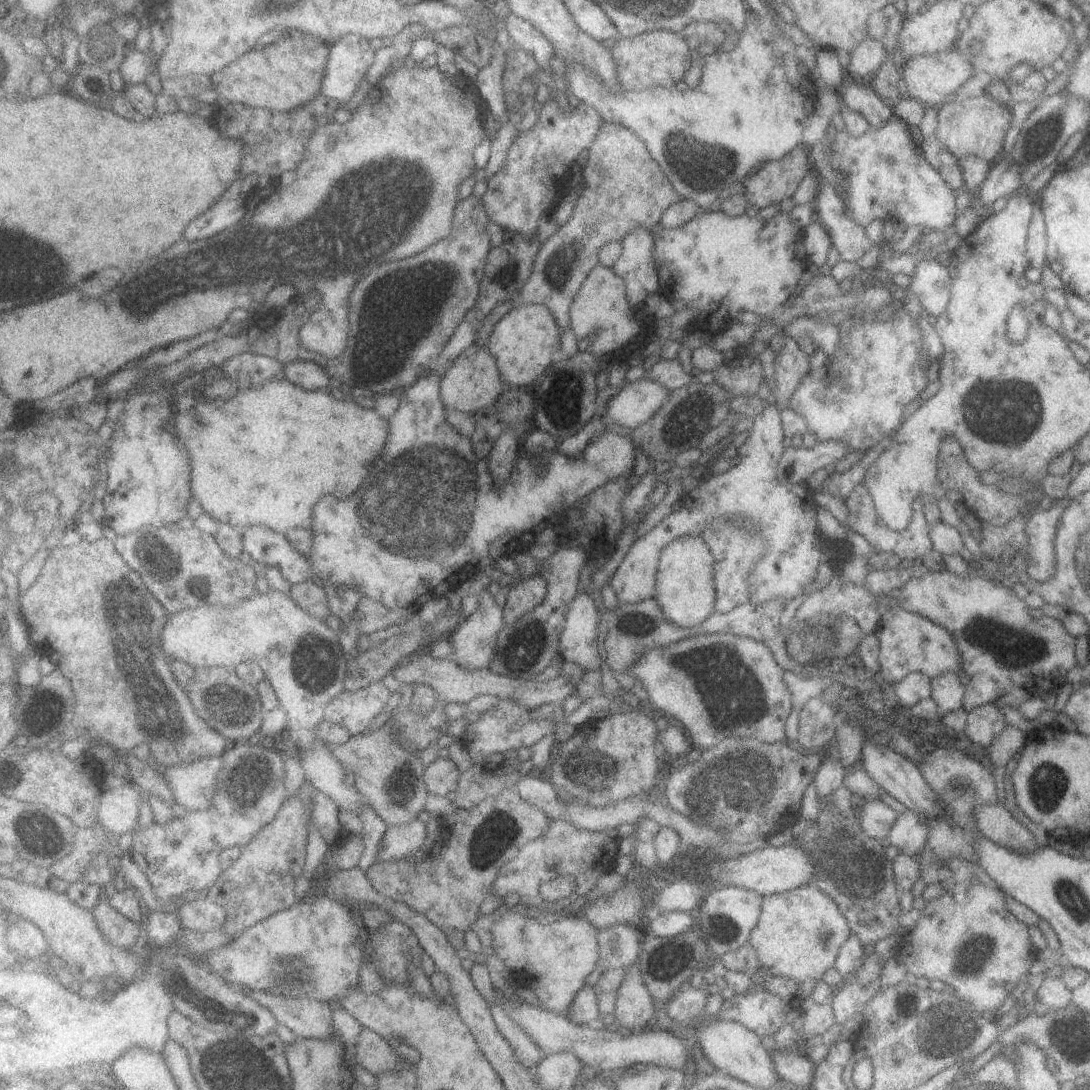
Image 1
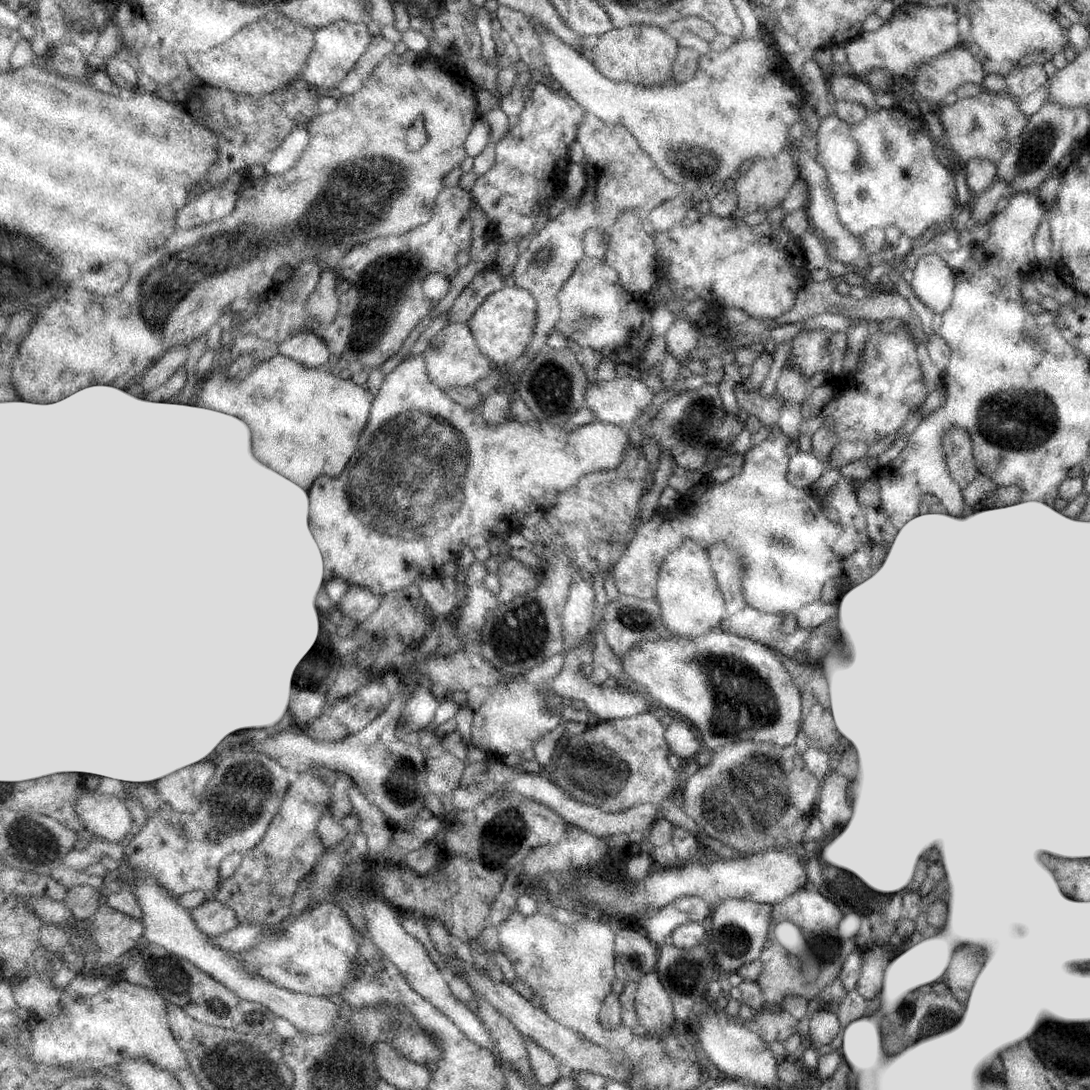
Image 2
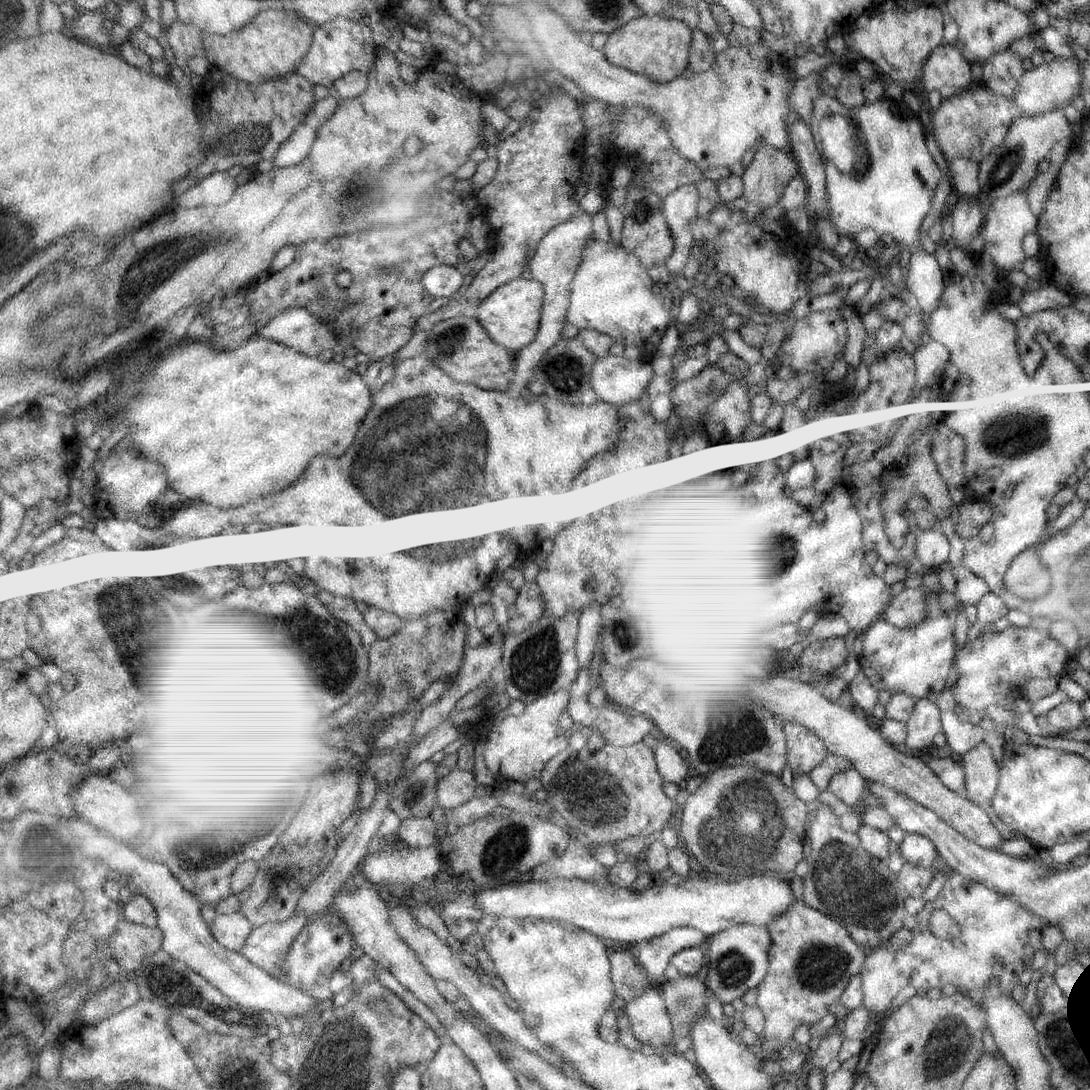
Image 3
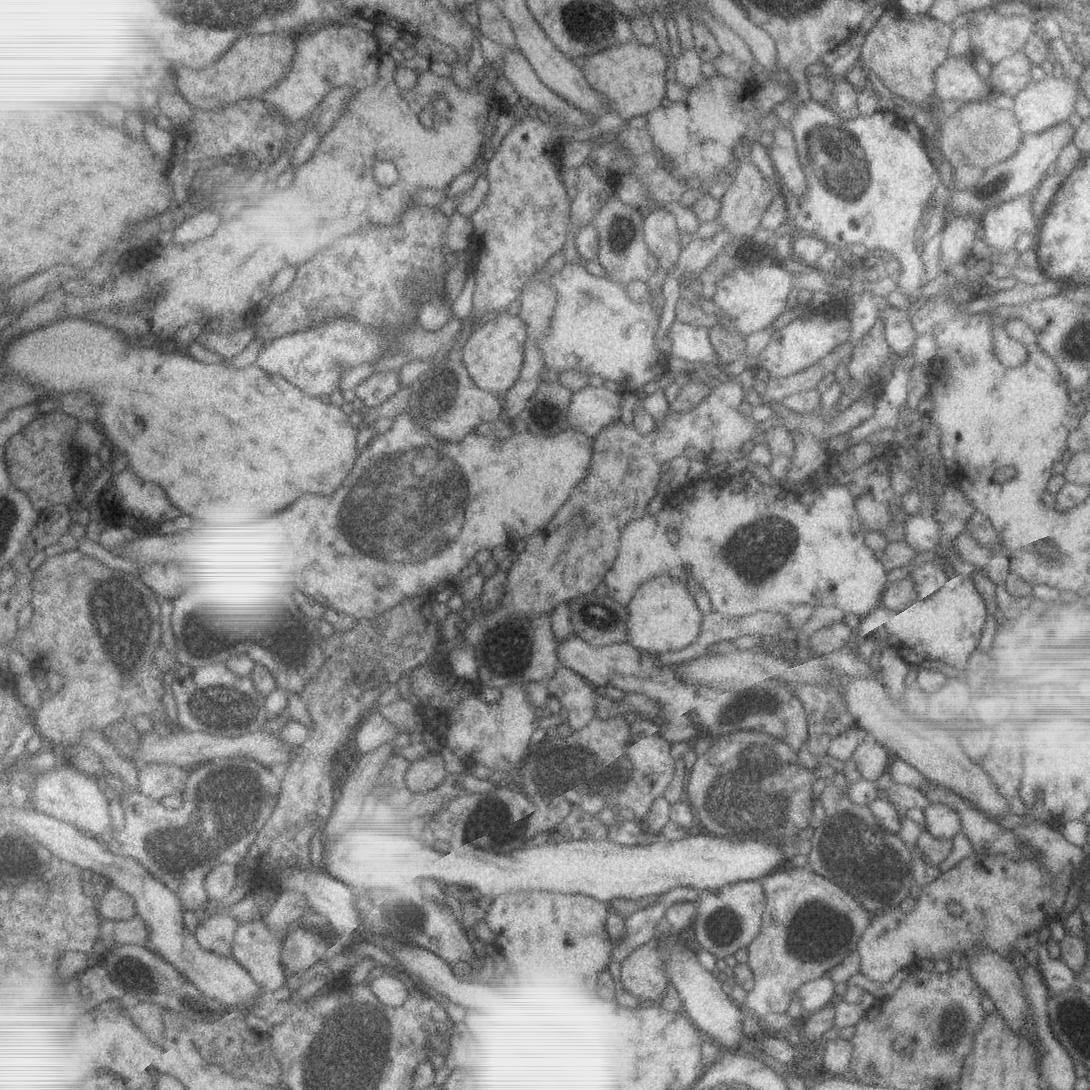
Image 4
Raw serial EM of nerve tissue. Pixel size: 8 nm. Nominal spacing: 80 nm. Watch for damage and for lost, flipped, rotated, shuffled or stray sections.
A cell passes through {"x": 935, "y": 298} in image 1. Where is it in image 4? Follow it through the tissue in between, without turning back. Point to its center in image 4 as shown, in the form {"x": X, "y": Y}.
{"x": 870, "y": 177}

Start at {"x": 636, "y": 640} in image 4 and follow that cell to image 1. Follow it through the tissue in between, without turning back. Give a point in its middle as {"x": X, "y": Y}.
{"x": 686, "y": 590}

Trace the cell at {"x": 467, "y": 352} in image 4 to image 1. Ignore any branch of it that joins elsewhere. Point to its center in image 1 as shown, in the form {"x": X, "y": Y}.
{"x": 526, "y": 342}

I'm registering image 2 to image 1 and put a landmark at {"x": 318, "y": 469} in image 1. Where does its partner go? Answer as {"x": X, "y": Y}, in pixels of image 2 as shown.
{"x": 316, "y": 450}

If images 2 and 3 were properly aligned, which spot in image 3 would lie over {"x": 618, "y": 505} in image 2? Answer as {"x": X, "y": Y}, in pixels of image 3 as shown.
{"x": 626, "y": 520}

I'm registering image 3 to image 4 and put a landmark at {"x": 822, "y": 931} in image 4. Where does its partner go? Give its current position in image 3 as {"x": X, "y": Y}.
{"x": 823, "y": 966}

